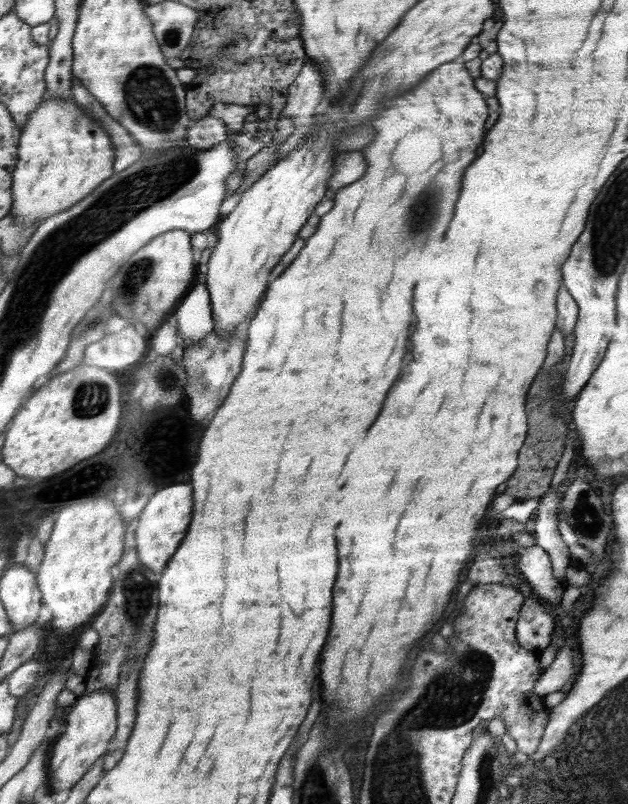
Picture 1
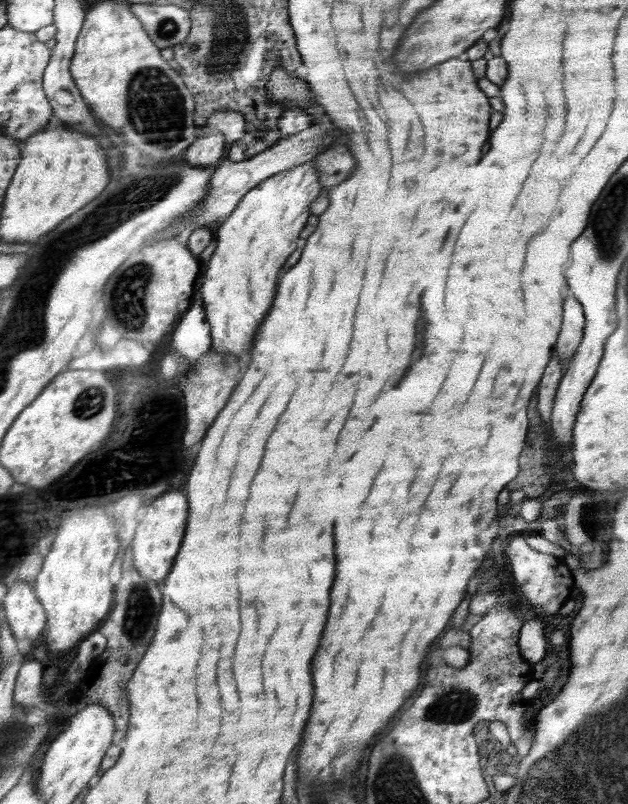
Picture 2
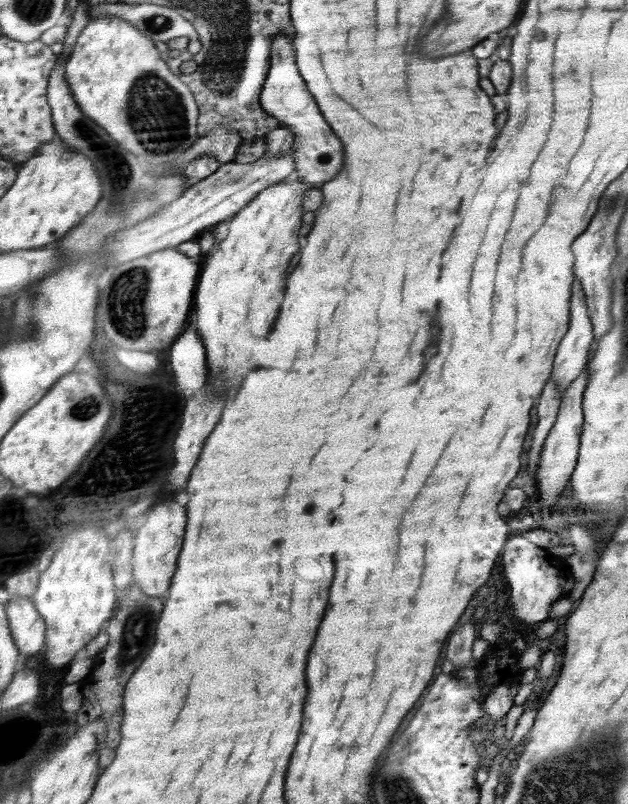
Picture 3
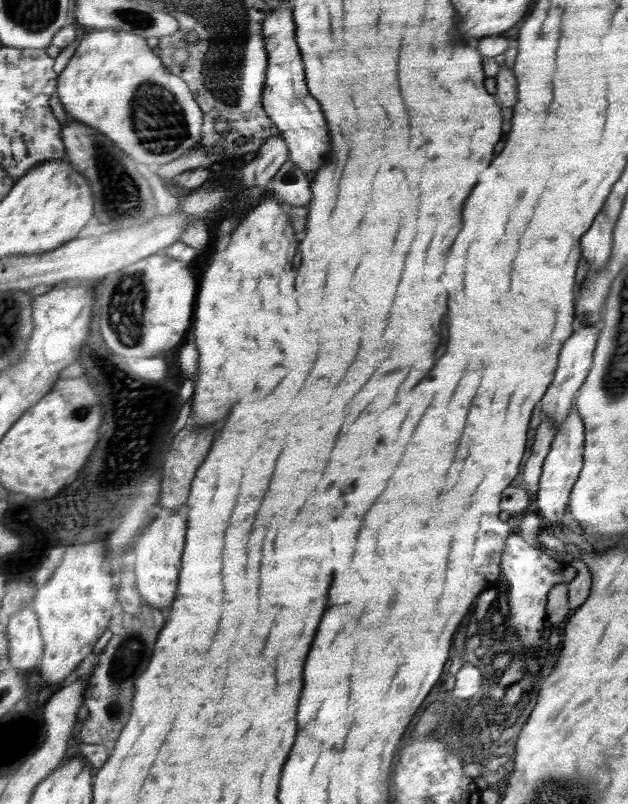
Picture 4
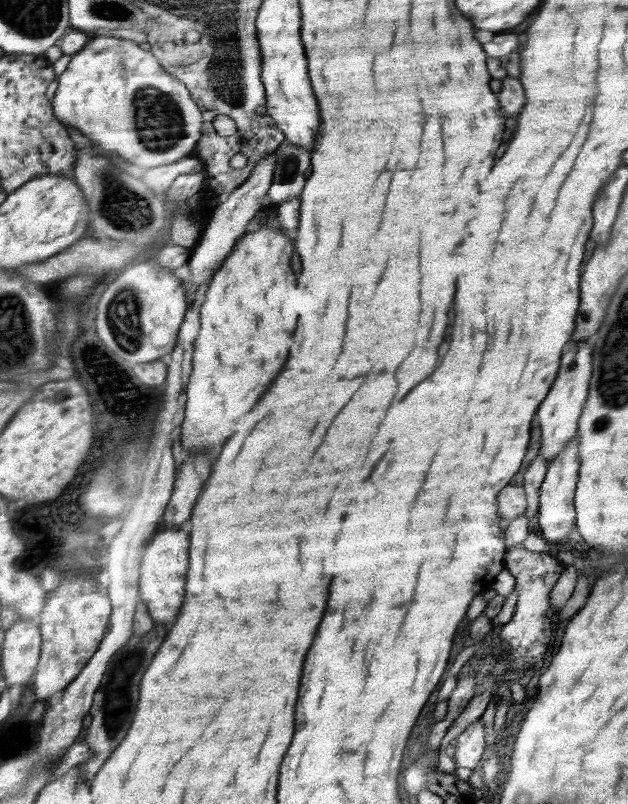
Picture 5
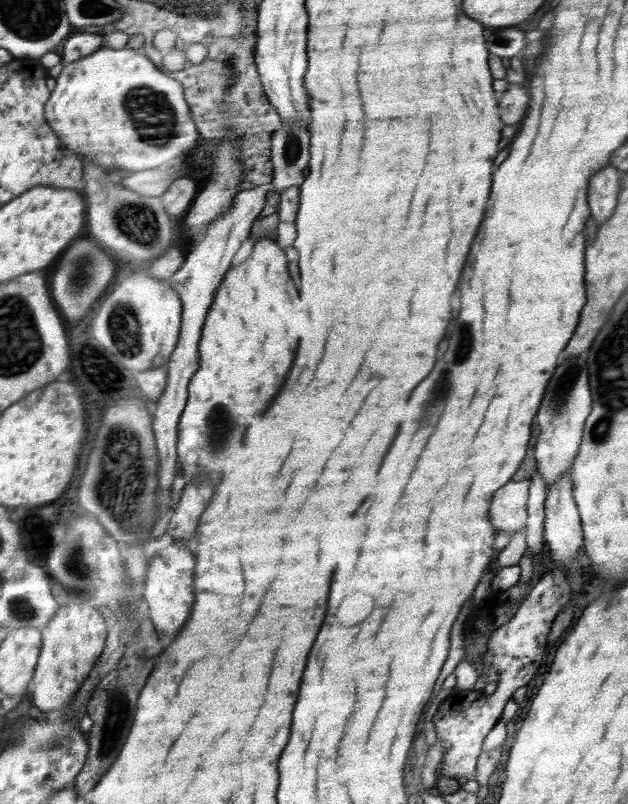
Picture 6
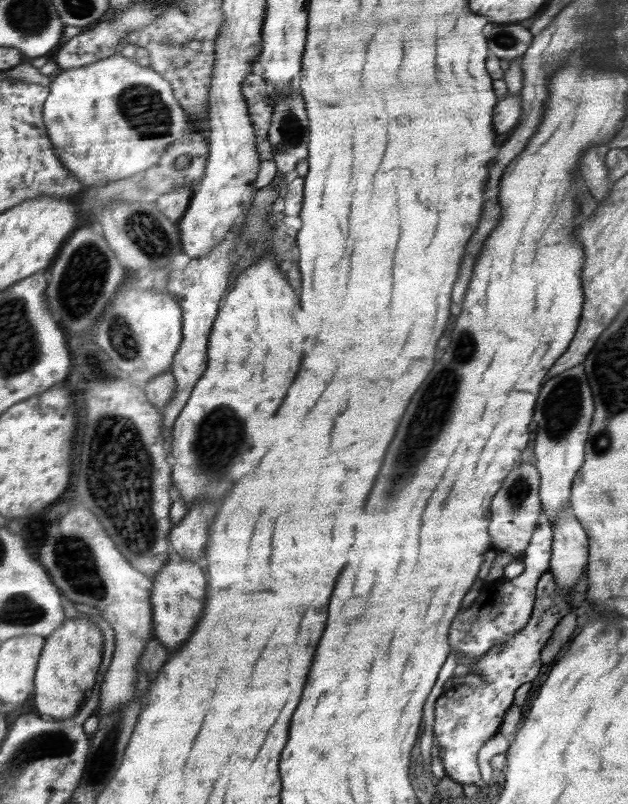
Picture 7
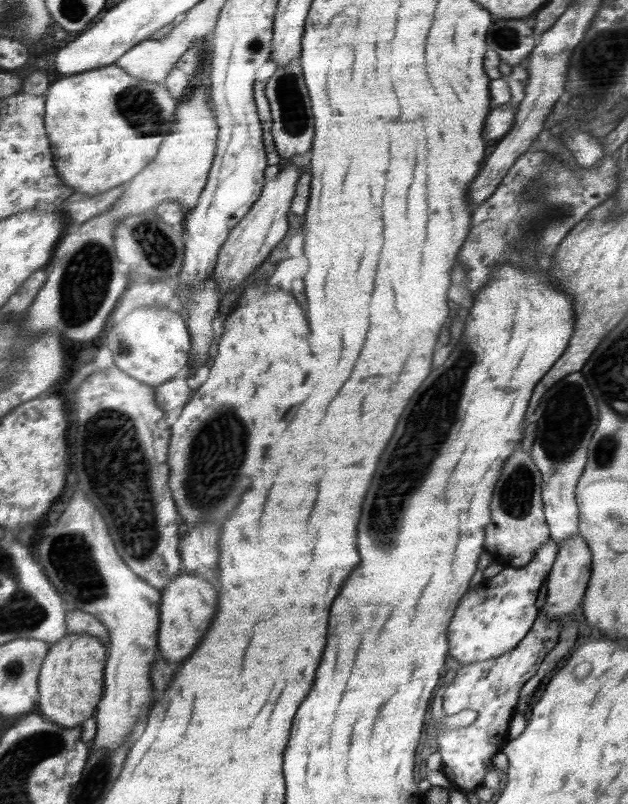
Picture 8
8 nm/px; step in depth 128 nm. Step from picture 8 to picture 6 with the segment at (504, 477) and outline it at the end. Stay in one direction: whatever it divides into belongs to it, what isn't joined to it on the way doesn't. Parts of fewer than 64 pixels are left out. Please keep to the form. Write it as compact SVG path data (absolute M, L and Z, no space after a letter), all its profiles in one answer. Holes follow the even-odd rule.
M530 479L518 482L510 480L494 494L494 500L490 506L490 518L496 532L506 532L508 537L512 537L517 532L526 530L530 483Z

